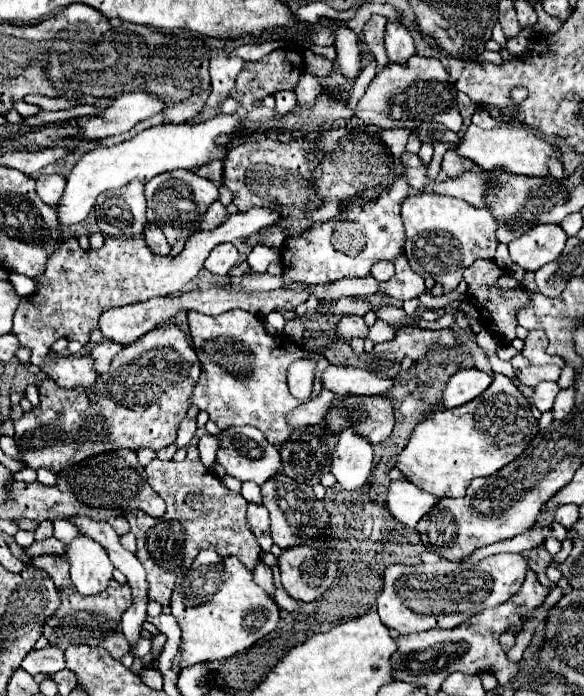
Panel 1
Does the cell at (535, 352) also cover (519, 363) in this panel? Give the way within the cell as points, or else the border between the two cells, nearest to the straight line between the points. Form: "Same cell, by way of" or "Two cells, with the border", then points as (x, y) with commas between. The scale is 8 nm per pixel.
Two cells, with the border (521, 353), (532, 364), (540, 366), (555, 364), (558, 365), (561, 369)

